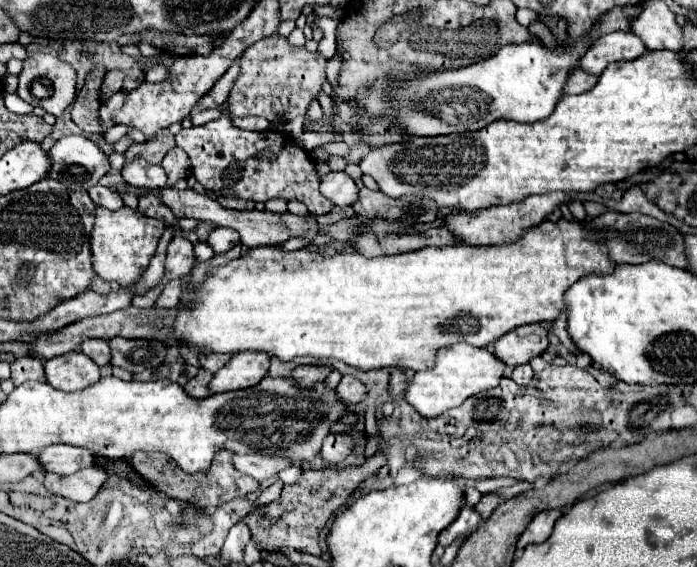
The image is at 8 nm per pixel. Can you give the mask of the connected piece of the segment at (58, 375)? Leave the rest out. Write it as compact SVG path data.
M77 351L47 359L43 365L47 381L61 391L79 391L101 377L99 367L87 355Z

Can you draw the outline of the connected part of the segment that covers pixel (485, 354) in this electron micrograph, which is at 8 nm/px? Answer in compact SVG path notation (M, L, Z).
M457 343L451 347L439 349L437 357L435 357L435 367L415 373L413 379L409 381L403 397L423 417L427 417L427 419L437 417L437 415L445 413L447 409L461 405L467 397L477 395L485 389L497 387L499 379L503 375L503 369L505 369L505 365L501 365L501 361L497 361L489 353L489 349Z

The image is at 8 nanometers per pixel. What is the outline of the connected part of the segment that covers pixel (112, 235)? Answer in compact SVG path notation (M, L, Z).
M97 207L95 225L91 231L91 261L93 269L105 281L117 281L119 285L129 285L137 273L143 273L149 265L157 249L157 241L165 231L165 223L161 219L151 219L139 211L131 211L123 207L119 211L109 211L105 207Z

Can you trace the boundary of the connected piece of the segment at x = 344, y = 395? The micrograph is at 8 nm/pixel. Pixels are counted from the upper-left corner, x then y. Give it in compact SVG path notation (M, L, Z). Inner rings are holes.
M343 377L335 391L337 391L337 399L343 405L347 405L347 407L359 403L365 397L365 393L367 393L365 385L359 379L355 379L355 377Z

